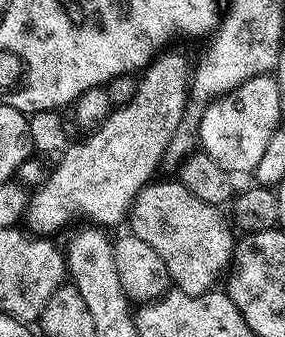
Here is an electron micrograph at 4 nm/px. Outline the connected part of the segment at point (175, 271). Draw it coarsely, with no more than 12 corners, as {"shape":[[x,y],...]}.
{"shape":[[178,179],[132,201],[130,236],[174,288],[212,292],[236,238]]}

